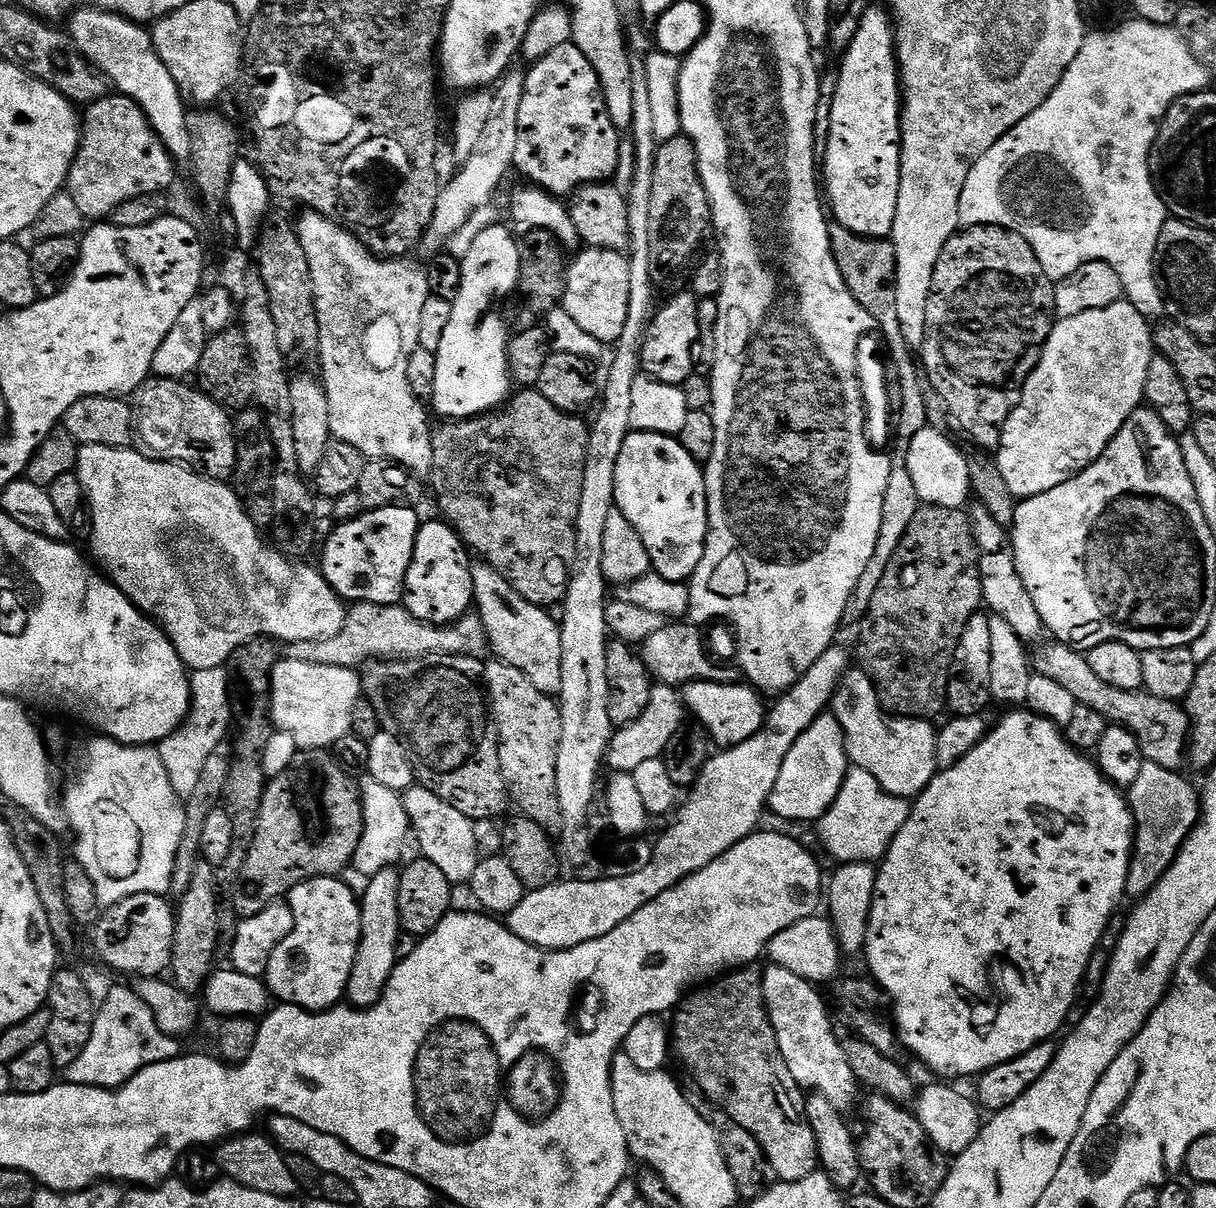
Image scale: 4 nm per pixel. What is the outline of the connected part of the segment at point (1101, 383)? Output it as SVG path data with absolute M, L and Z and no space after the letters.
M1124 298L1102 310L1086 310L1086 314L1074 314L1074 318L1057 319L1053 323L1052 333L1049 334L1048 341L1044 343L1038 366L1030 373L1028 381L1024 383L1018 406L1010 414L1008 421L1004 423L1004 428L1000 432L1000 447L994 452L994 461L998 470L1002 472L1002 479L1009 487L1010 494L1015 498L1046 494L1046 490L1054 490L1054 486L1062 486L1062 482L1074 478L1082 470L1089 468L1104 453L1106 446L1110 446L1110 442L1118 434L1118 430L1122 430L1125 422L1136 412L1137 408L1145 403L1146 370L1150 370L1153 355L1153 329L1150 327L1150 320L1140 314Z

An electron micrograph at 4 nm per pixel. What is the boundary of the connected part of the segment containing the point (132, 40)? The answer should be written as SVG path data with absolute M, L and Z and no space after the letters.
M82 7L71 13L72 25L66 31L77 50L108 79L119 95L128 96L146 114L150 126L158 134L173 160L188 162L192 158L192 139L188 129L189 109L184 109L186 98L174 82L166 62L154 50L152 33L135 20L128 20L119 12L106 12L102 8Z

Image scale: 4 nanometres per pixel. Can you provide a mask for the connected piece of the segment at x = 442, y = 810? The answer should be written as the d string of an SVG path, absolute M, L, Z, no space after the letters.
M413 786L403 793L404 809L408 815L408 826L414 837L414 844L420 847L419 855L425 860L434 862L442 874L454 886L467 885L471 881L478 863L476 856L477 825L466 818L466 814L454 810L450 802L442 802L438 794L430 790Z

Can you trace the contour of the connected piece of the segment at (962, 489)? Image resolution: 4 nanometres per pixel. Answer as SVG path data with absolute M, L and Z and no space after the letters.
M926 427L918 430L918 434L914 434L914 438L907 441L906 463L910 470L910 479L914 482L914 490L918 492L921 505L963 509L969 503L972 491L967 455L960 453L959 446L943 434L939 428Z

